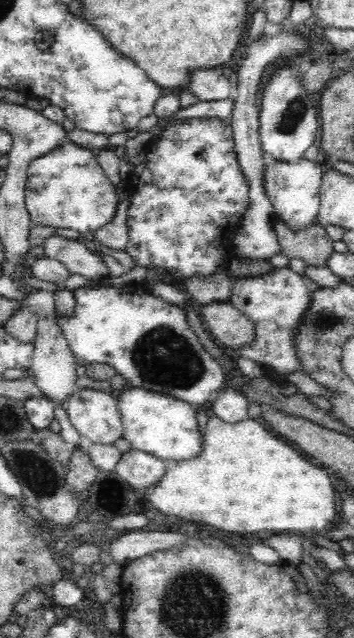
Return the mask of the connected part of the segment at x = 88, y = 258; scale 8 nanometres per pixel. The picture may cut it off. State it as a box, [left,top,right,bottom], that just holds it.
[41,234,108,281]

